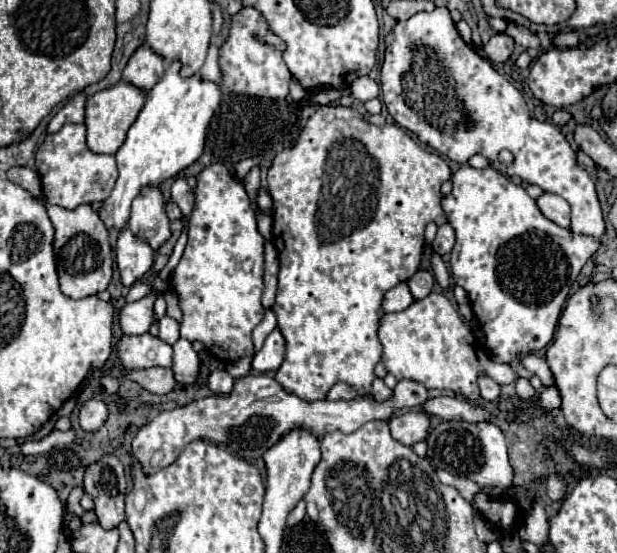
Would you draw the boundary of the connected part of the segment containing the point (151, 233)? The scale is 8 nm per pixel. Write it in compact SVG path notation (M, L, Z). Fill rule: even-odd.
M146 186L140 190L138 198L132 202L128 228L146 240L154 250L170 238L168 216L166 216L166 198L158 186Z

